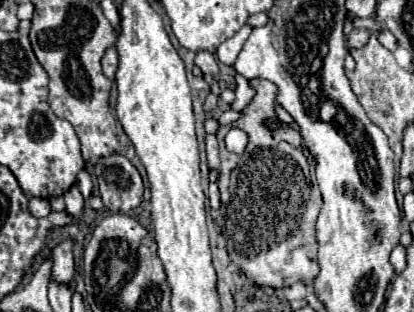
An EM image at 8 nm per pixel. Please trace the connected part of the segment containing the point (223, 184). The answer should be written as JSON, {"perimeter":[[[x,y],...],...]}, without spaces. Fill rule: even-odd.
{"perimeter":[[[252,78],[248,80],[250,88],[254,90],[254,98],[242,110],[242,116],[232,122],[230,126],[222,126],[216,132],[218,146],[220,146],[220,168],[218,168],[218,188],[224,206],[224,226],[222,234],[228,244],[230,260],[258,286],[272,286],[272,288],[286,288],[296,282],[312,284],[318,274],[316,262],[316,218],[322,208],[322,194],[316,186],[314,178],[314,156],[304,150],[302,134],[288,124],[280,124],[278,128],[268,128],[266,120],[280,120],[276,114],[276,84],[266,78]],[[230,128],[240,128],[248,134],[248,146],[242,154],[232,154],[224,146],[224,136]]]}

